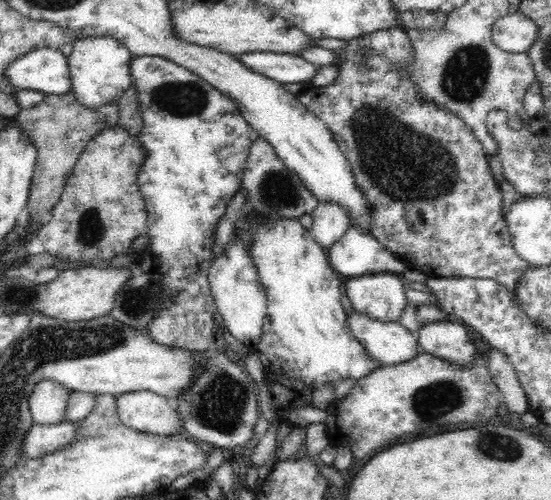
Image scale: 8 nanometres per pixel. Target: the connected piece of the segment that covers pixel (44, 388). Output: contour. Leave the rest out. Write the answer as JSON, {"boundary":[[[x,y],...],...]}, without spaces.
{"boundary":[[[40,381],[31,392],[28,405],[29,418],[37,425],[57,425],[67,422],[69,395],[72,391],[56,381]]]}

